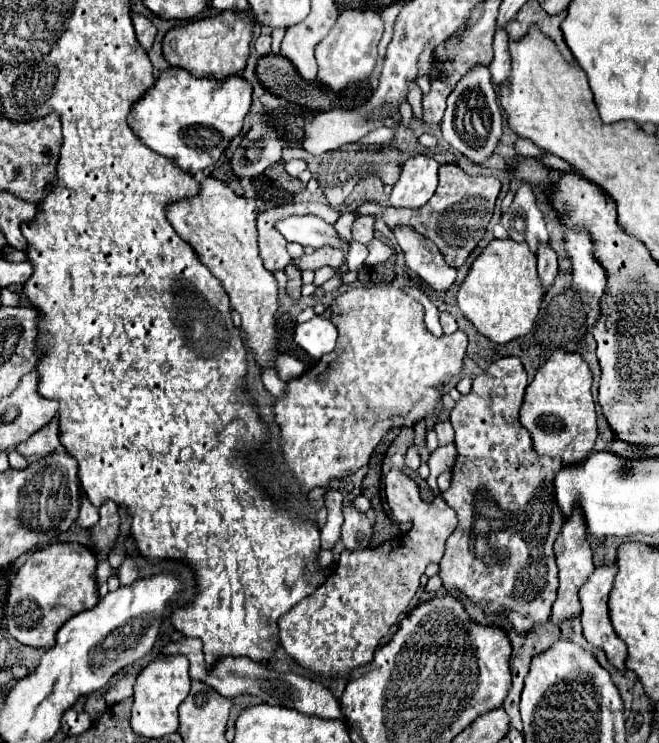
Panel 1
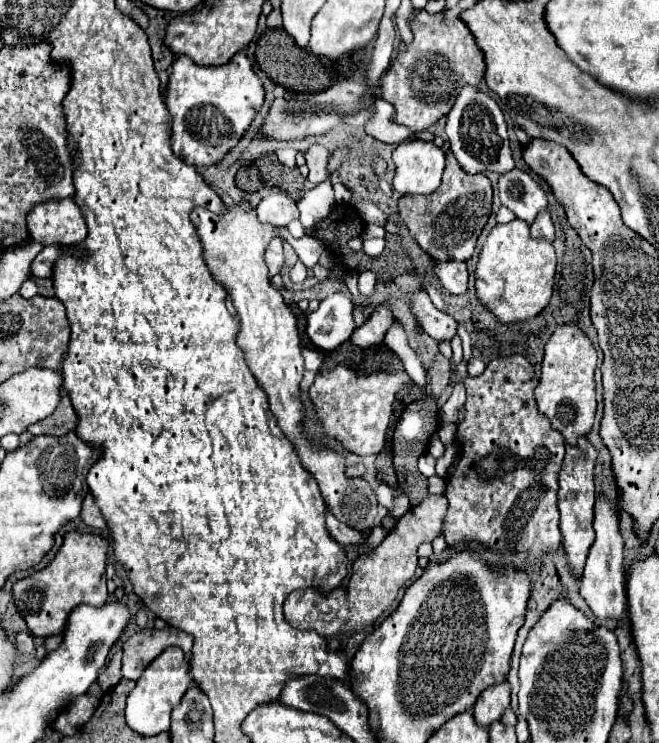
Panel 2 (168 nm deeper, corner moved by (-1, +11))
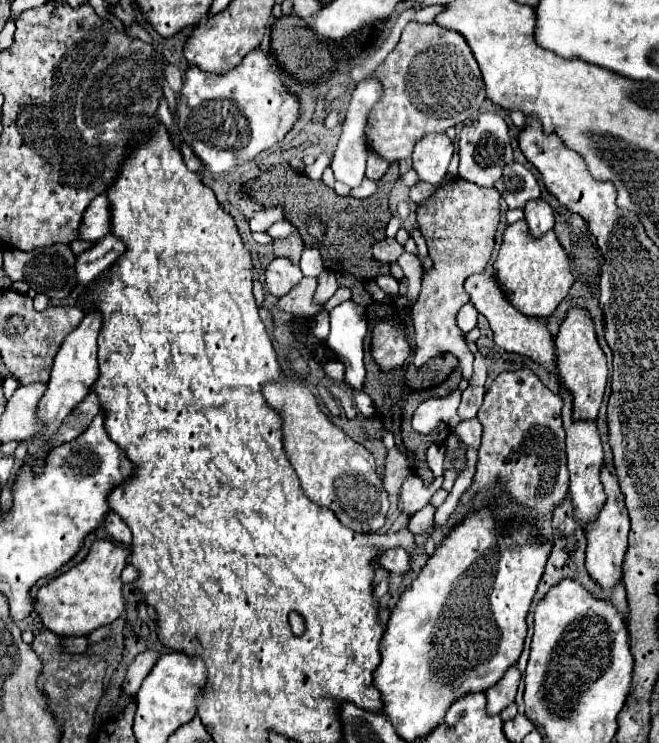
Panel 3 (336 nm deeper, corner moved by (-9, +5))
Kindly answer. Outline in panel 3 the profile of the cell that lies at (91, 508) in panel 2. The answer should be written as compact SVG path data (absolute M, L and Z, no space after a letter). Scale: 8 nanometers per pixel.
M110 511L110 513L106 515L104 529L112 535L114 541L120 541L120 543L124 543L124 545L130 545L130 541L132 541L132 533L130 533L128 525L126 525L116 513Z

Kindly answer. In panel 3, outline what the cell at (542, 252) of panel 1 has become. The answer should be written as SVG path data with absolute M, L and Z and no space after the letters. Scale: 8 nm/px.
M536 199L536 201L526 203L524 211L526 211L526 221L530 227L530 233L534 237L542 237L548 229L554 227L552 207L544 199Z

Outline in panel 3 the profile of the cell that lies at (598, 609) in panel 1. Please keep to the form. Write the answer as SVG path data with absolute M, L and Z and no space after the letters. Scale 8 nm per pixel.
M602 465L600 477L602 477L604 491L606 491L606 507L602 507L602 511L598 513L598 519L594 519L594 523L586 529L586 539L588 539L586 569L606 589L606 587L616 585L622 579L622 561L624 561L626 543L628 543L630 519L628 519L628 511L624 505L624 495L618 487L618 479L606 469L606 465Z

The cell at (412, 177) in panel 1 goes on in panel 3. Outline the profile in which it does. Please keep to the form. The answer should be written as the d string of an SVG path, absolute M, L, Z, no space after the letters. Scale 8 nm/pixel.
M434 133L434 135L424 135L416 143L412 153L412 163L422 181L430 185L440 185L448 171L452 155L454 155L454 145L448 139L448 135Z

